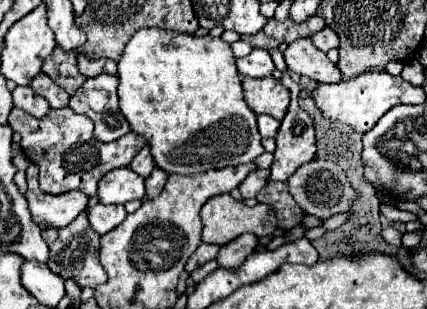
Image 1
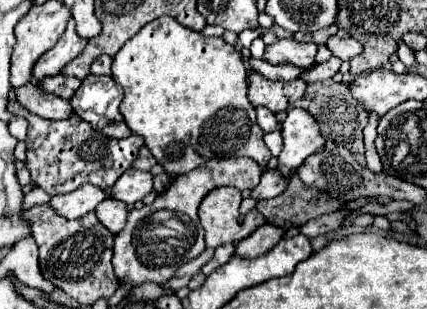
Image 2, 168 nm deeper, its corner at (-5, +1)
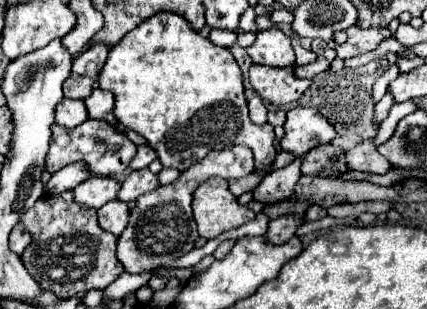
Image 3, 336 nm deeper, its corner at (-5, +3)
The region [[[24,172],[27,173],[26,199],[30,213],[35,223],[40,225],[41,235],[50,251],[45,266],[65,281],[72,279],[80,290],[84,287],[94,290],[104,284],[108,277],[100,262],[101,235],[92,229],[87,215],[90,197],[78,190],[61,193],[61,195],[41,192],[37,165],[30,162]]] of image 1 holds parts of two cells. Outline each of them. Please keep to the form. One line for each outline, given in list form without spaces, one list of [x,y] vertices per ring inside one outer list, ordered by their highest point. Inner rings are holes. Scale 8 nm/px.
[[[30,162],[27,170],[26,199],[31,216],[40,226],[66,227],[83,211],[87,211],[89,196],[82,191],[73,190],[61,195],[41,192],[38,183],[39,170]]]
[[[83,211],[72,223],[66,227],[40,226],[41,235],[49,247],[49,259],[46,259],[45,266],[55,275],[63,280],[72,279],[79,289],[90,287],[96,289],[97,286],[107,281],[107,274],[103,270],[100,262],[100,238],[101,235],[93,230],[88,221],[87,211]]]

